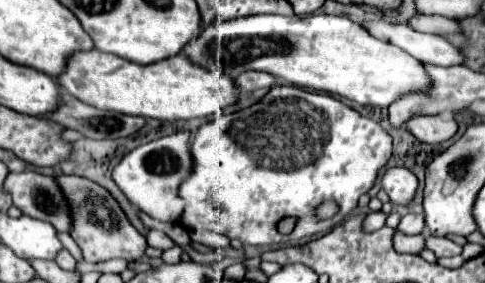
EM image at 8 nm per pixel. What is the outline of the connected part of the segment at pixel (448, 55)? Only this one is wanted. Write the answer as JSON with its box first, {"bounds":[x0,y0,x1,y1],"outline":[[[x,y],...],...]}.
{"bounds":[365,19,463,67],"outline":[[[379,19],[379,21],[367,21],[365,29],[373,37],[401,47],[411,57],[415,57],[423,63],[433,63],[433,65],[441,65],[441,67],[463,63],[463,55],[459,53],[459,49],[455,45],[451,45],[449,41],[445,41],[439,35],[413,31],[405,23],[385,23]]]}

